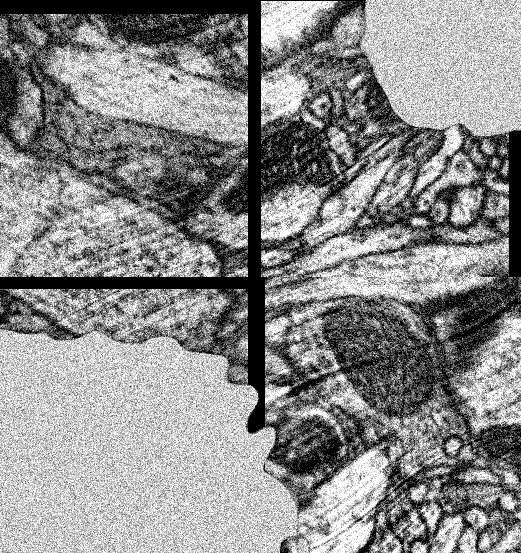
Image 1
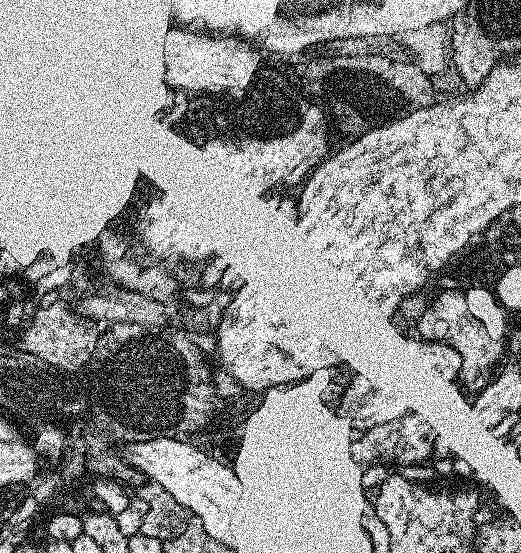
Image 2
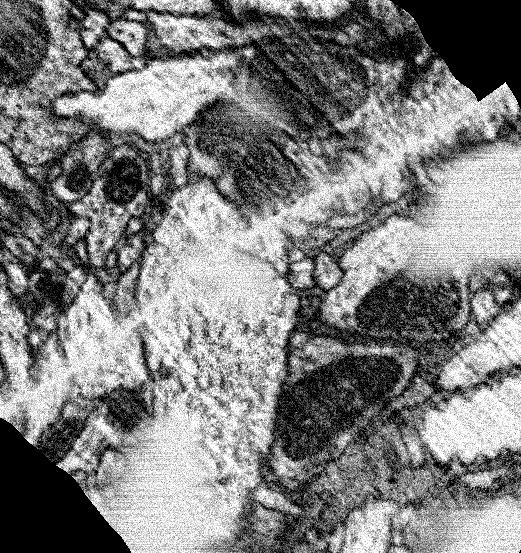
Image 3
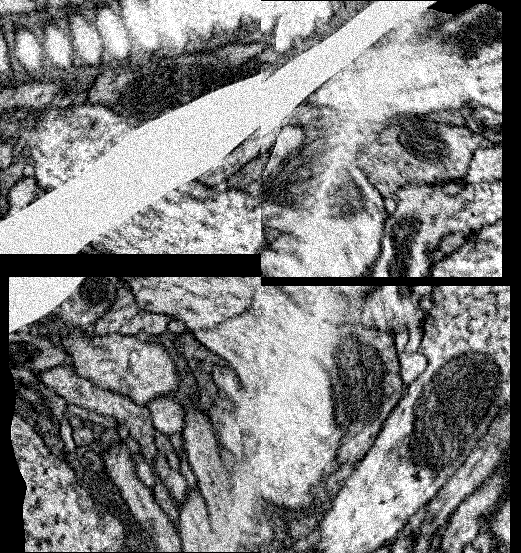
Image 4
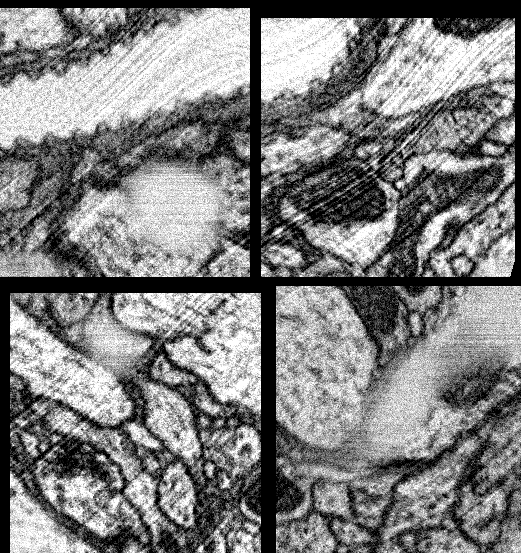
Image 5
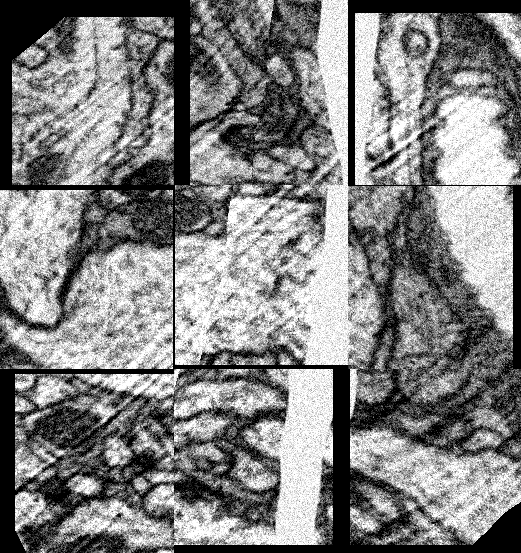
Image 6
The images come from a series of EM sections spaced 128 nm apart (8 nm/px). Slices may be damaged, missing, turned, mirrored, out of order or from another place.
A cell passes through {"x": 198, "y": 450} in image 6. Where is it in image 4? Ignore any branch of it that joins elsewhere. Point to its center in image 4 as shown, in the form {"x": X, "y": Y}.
{"x": 165, "y": 415}

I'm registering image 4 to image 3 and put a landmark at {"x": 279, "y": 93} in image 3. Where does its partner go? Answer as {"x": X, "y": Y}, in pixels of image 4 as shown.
{"x": 424, "y": 430}

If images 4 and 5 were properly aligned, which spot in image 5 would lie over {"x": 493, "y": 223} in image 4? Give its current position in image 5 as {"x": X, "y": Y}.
{"x": 490, "y": 203}

